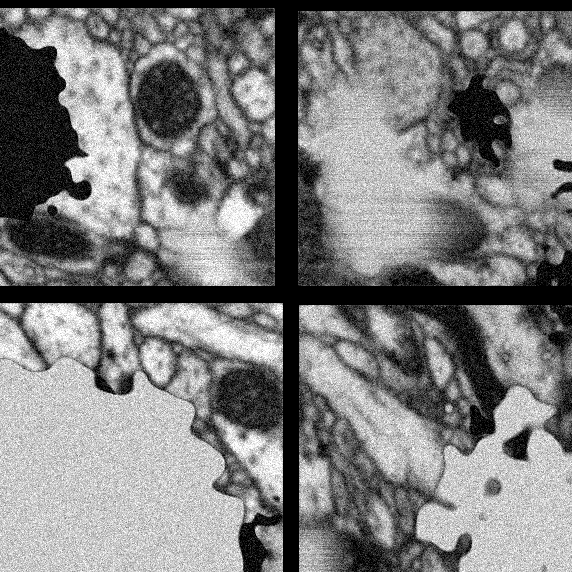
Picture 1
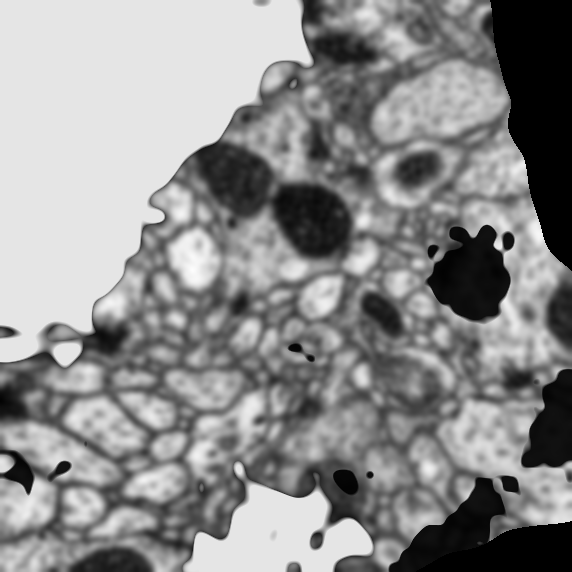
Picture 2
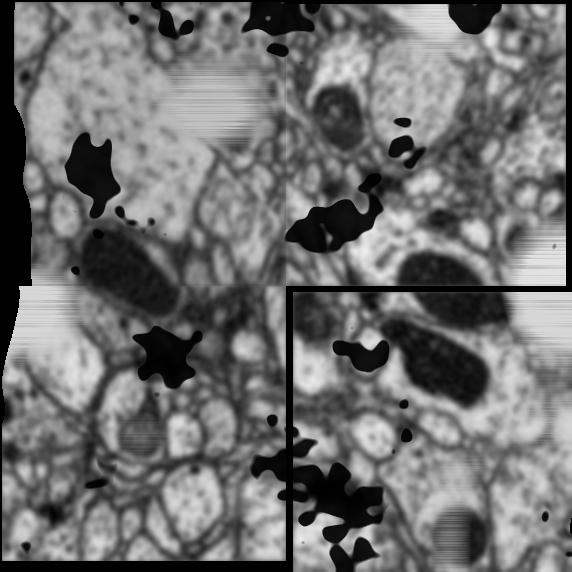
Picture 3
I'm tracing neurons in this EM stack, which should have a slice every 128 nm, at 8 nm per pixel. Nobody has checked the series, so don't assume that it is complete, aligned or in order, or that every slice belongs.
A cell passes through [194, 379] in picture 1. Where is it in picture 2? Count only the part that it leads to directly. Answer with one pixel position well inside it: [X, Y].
[211, 391]

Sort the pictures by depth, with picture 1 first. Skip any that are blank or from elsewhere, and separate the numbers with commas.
1, 3, 2

